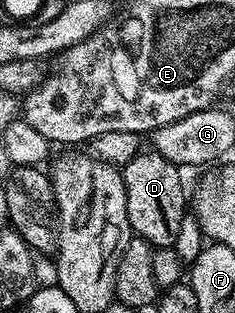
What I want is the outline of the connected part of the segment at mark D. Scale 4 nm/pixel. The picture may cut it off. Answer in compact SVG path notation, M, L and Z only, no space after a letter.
M155 150L139 151L121 169L128 198L128 222L131 233L142 237L154 248L172 248L180 222L188 214L188 188L182 185L180 168Z

